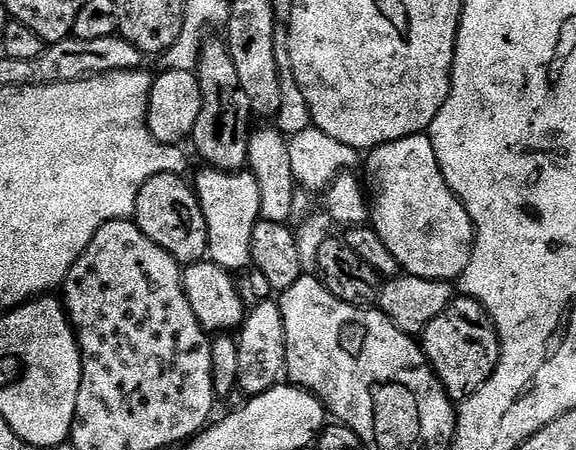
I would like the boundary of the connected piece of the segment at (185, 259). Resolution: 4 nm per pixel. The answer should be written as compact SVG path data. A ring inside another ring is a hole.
M176 172L155 174L155 178L147 178L139 190L133 211L139 230L143 230L143 234L155 242L155 246L167 250L167 254L171 254L171 258L175 258L182 266L202 263L209 250L207 222L203 218L194 187L185 178Z

